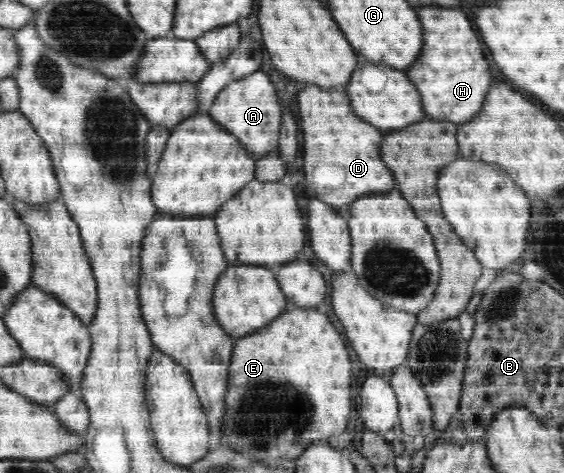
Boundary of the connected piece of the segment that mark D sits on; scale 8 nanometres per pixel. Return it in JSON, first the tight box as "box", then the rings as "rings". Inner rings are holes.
{"box":[294,84,397,212],"rings":[[[308,84],[298,94],[294,101],[298,102],[298,116],[304,133],[304,175],[310,186],[316,190],[316,199],[334,206],[344,212],[348,206],[354,204],[363,196],[378,196],[390,193],[397,186],[394,174],[389,170],[382,158],[382,142],[386,132],[364,121],[354,113],[350,106],[349,95],[342,89],[322,89],[319,86]]]}

